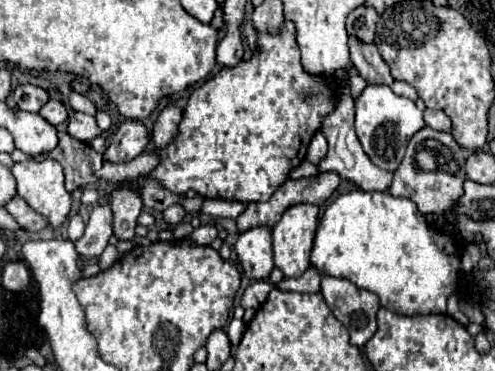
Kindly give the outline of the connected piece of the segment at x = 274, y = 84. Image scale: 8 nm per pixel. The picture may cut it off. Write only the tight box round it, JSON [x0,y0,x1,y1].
[145,21,339,201]

